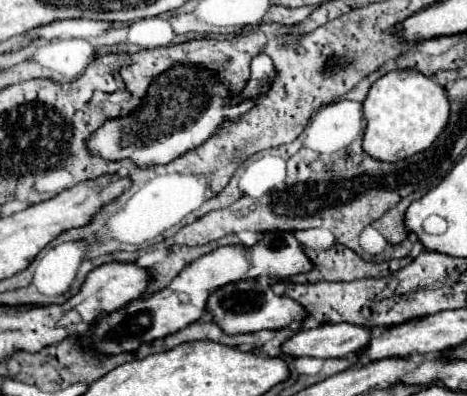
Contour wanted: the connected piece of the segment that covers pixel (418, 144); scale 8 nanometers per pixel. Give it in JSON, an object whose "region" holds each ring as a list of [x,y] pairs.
{"region":[[[414,69],[390,71],[370,87],[368,97],[364,101],[364,117],[368,123],[364,131],[364,151],[378,161],[400,161],[412,157],[414,153],[428,149],[436,141],[436,137],[444,131],[448,123],[448,115],[450,115],[450,103],[442,85],[436,85],[436,81]]]}

